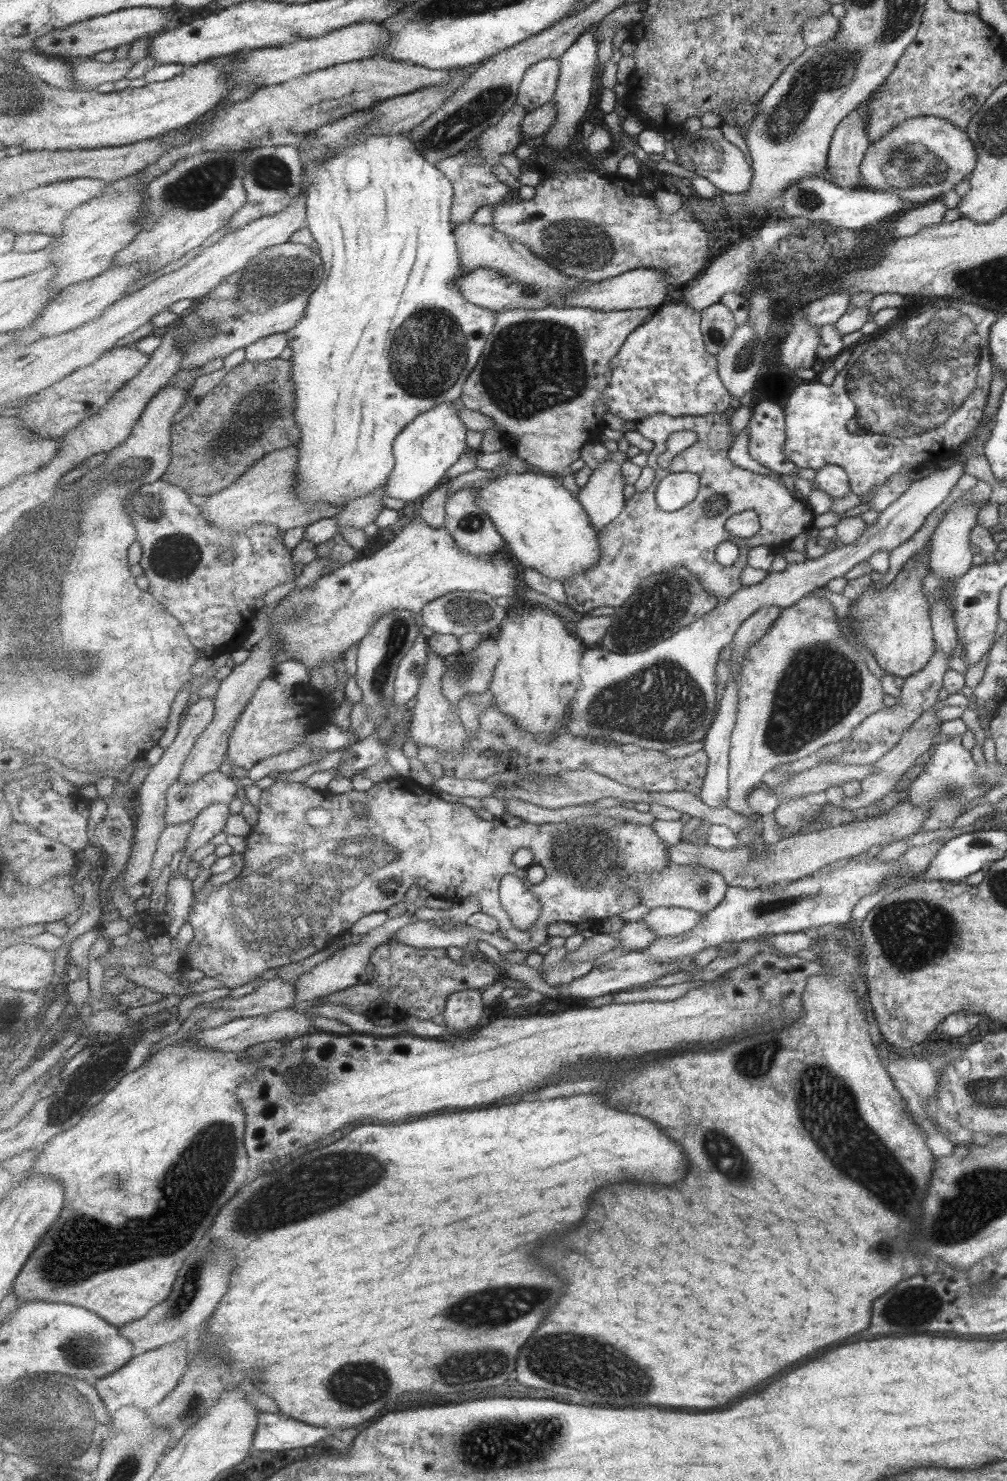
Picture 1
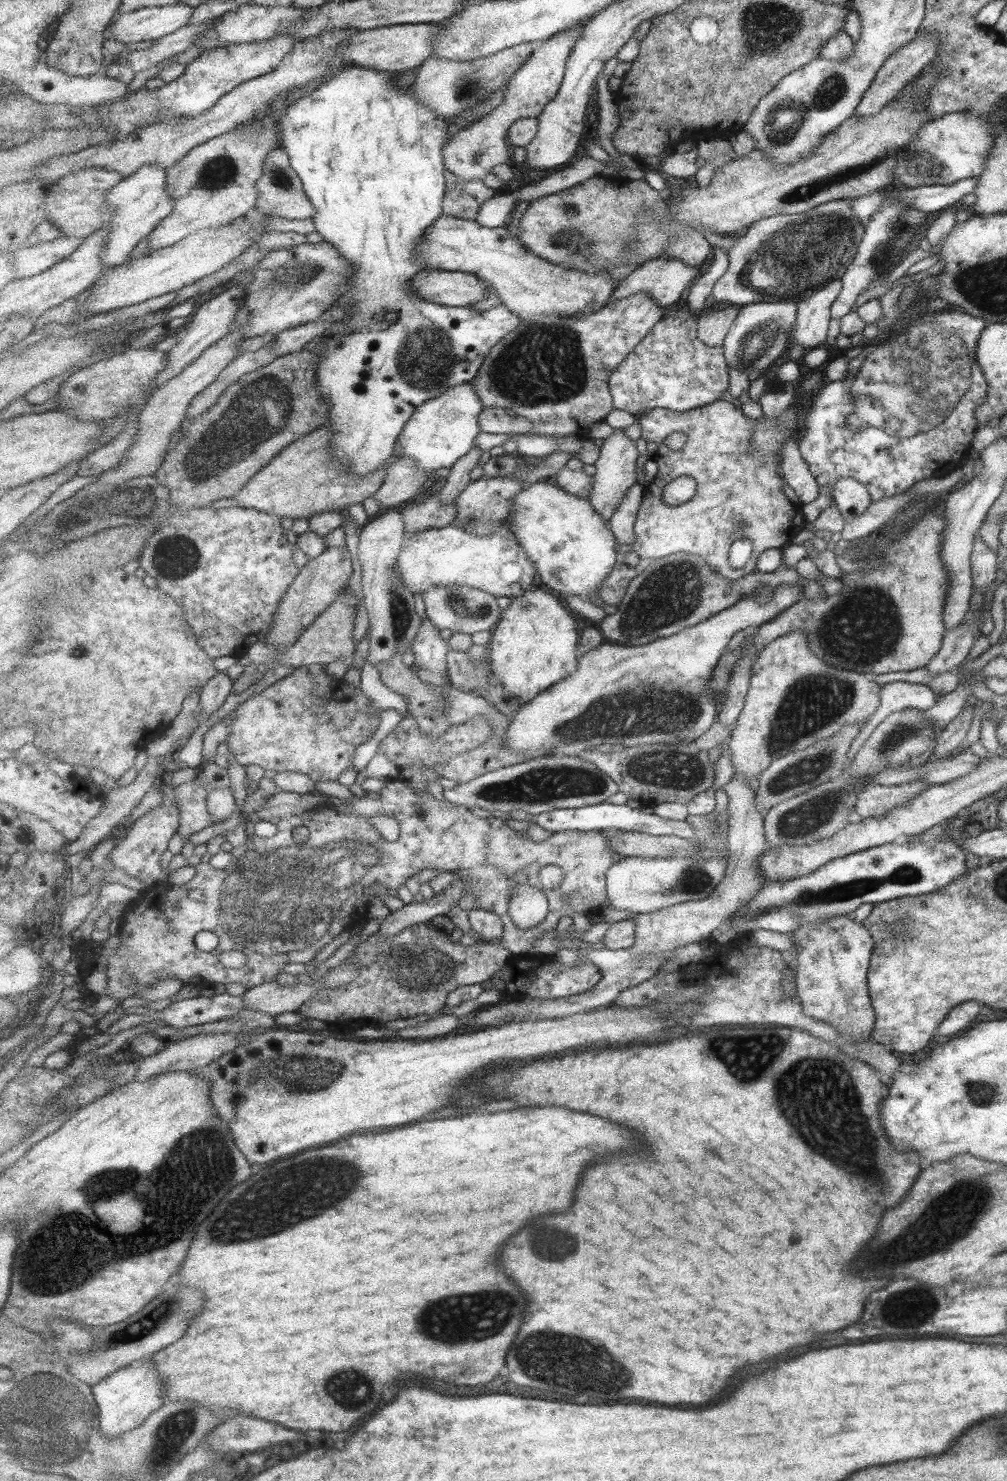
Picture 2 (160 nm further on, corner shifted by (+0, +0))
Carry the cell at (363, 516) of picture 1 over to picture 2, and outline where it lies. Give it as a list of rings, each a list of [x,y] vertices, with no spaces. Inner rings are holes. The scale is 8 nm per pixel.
[[[403,457],[398,463],[391,465],[387,469],[383,487],[374,494],[373,497],[385,510],[406,505],[425,486],[425,482],[433,477],[434,472],[427,474],[424,470],[419,470],[415,460],[411,459]]]

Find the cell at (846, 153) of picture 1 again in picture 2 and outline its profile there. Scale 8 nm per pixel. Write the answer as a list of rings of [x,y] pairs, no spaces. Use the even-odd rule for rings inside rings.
[[[917,32],[911,42],[907,43],[905,47],[898,48],[897,52],[891,55],[879,68],[873,82],[866,88],[854,115],[859,118],[869,118],[872,114],[879,112],[885,103],[888,103],[903,86],[908,84],[909,80],[915,78],[917,73],[931,63],[931,59],[935,57],[935,51],[938,49],[938,44],[940,44],[940,40],[933,33]]]

